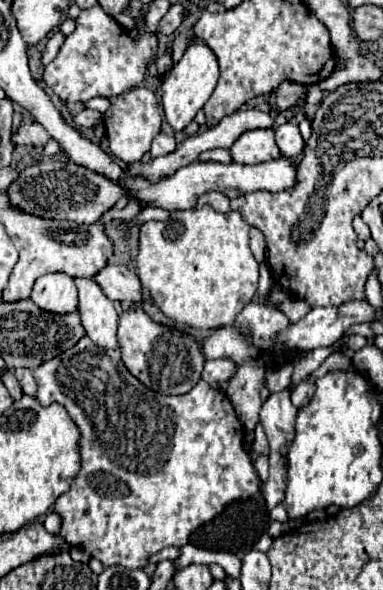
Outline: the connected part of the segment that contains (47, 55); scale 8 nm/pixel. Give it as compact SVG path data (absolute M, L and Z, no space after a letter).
M55 32L55 34L47 40L45 50L41 52L41 62L43 62L43 64L49 64L49 62L57 56L57 52L59 52L59 48L61 48L63 40L65 40L65 36L63 36L61 32Z

